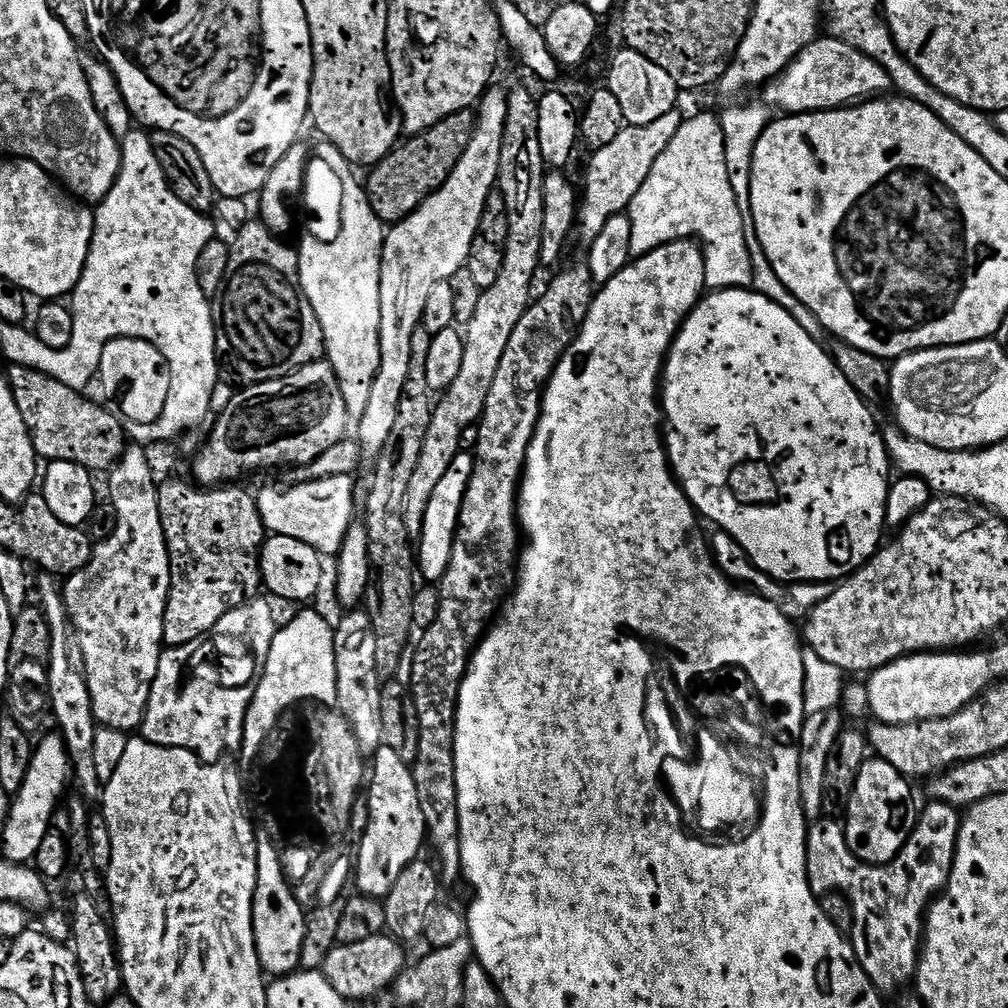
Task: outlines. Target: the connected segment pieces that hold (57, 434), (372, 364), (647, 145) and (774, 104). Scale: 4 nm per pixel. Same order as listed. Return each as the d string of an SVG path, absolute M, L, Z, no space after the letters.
M12 366L7 369L8 380L12 383L12 393L14 402L18 402L18 410L22 414L22 422L26 422L28 433L32 436L32 445L36 451L37 457L45 461L65 460L81 464L93 474L99 472L107 473L116 467L120 462L121 456L126 451L124 444L124 428L121 417L115 411L107 412L100 404L95 404L92 400L84 397L83 391L66 386L46 374L36 372L32 368L22 368Z
M320 142L320 145L314 148L314 155L309 159L308 173L304 179L304 192L306 197L308 196L309 206L320 215L316 220L317 230L333 232L333 236L332 240L326 241L325 244L304 240L298 244L298 251L302 290L310 306L314 306L314 314L324 331L326 359L342 386L342 398L346 398L349 421L358 422L362 414L366 414L366 405L370 403L370 390L374 386L374 378L378 374L380 365L380 323L382 322L380 271L386 228L370 206L365 185L361 181L359 184L352 172L355 172L353 165L349 164L346 158L342 158L342 154L332 144Z
M673 110L658 118L658 122L650 122L650 126L626 126L618 134L618 138L610 142L610 146L602 146L589 155L592 157L589 158L588 169L584 172L584 188L582 184L582 199L576 222L576 232L584 239L585 245L592 245L594 238L602 234L602 229L606 222L610 222L610 218L627 213L634 194L642 190L642 182L646 182L650 170L654 170L654 162L658 162L662 150L670 146L674 134L680 132L681 123L679 111Z
M818 38L810 46L805 48L788 63L788 67L763 85L763 103L769 109L781 108L781 113L795 114L798 112L825 112L831 108L847 108L855 106L865 100L883 97L893 91L892 79L874 58L866 58L862 50L854 50L845 40L833 40L831 38Z

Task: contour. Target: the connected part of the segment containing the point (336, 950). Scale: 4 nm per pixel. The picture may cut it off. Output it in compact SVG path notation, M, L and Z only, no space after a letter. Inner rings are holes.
M388 934L366 938L366 942L336 944L329 950L322 971L330 986L334 986L334 990L338 990L338 994L342 994L345 1000L368 1000L387 988L389 991L395 985L400 973L406 968L402 949L401 942Z

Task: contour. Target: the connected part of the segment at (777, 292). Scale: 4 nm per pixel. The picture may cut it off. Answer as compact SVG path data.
M760 102L757 104L732 104L724 113L719 113L718 119L722 126L722 138L726 146L726 174L730 174L730 186L734 186L734 202L738 202L738 210L742 210L742 218L744 219L742 230L746 234L746 246L750 250L752 288L762 293L766 298L770 298L770 302L782 306L782 310L790 313L794 322L798 322L798 326L802 326L802 330L806 330L806 334L810 334L821 342L827 341L830 334L824 329L822 322L818 322L818 318L813 312L802 302L798 302L798 298L794 298L794 294L790 294L790 290L784 285L782 278L778 278L778 274L774 274L754 230L754 218L750 206L752 159L754 158L754 146L758 146L758 138L768 129L770 123L769 109Z

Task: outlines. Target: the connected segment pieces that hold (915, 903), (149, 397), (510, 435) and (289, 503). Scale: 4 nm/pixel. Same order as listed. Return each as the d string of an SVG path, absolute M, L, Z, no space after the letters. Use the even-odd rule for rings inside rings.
M928 802L928 805L923 805L922 811L919 813L916 821L916 828L910 834L910 838L906 842L906 846L898 853L889 864L864 864L857 856L850 850L850 846L846 842L846 834L844 833L843 823L839 819L821 818L819 820L811 821L808 830L808 881L812 887L813 892L817 897L823 898L829 892L839 892L840 895L846 897L850 902L850 906L854 910L854 926L850 933L852 948L856 951L858 962L866 970L866 974L880 989L881 993L889 994L888 992L896 992L903 984L911 985L916 975L916 967L920 965L920 954L922 951L922 941L924 939L924 922L926 913L933 900L943 892L948 884L950 878L950 870L952 863L956 857L956 843L958 842L958 834L960 833L960 822L962 816L957 809L951 808L949 804L937 804L935 802Z
M118 338L104 347L98 384L117 404L119 415L136 424L155 425L162 410L166 410L166 398L170 398L170 370L166 358L162 358L153 344L138 338Z
M587 263L572 264L569 268L561 267L556 277L548 284L544 293L528 305L528 312L522 314L522 322L514 326L510 342L502 354L498 374L494 374L494 386L490 386L490 398L486 398L484 413L478 421L480 441L474 447L474 474L462 504L460 525L456 531L454 550L447 566L447 572L438 582L440 594L438 616L434 626L430 626L419 637L420 645L415 645L412 660L412 680L410 687L413 697L418 702L427 702L430 715L421 715L421 740L415 764L411 765L414 786L418 786L418 806L422 806L422 818L426 829L426 840L436 851L435 863L438 865L439 879L445 885L452 884L462 876L460 866L460 819L458 818L458 790L456 789L456 766L454 740L456 738L456 703L460 698L460 682L468 670L468 663L476 645L483 639L488 628L490 613L500 596L500 578L502 562L513 561L517 551L518 538L522 532L518 527L518 493L524 475L524 463L528 457L528 447L536 433L540 421L540 406L544 403L544 388L554 374L564 352L576 340L580 327L586 322L586 314L592 305L594 281Z
M336 475L334 478L295 483L291 486L292 488L282 491L276 488L266 488L261 493L258 492L256 505L265 529L273 535L295 538L300 542L305 542L322 556L327 556L327 554L330 556L339 555L342 542L356 518L354 517L354 481L352 476Z

